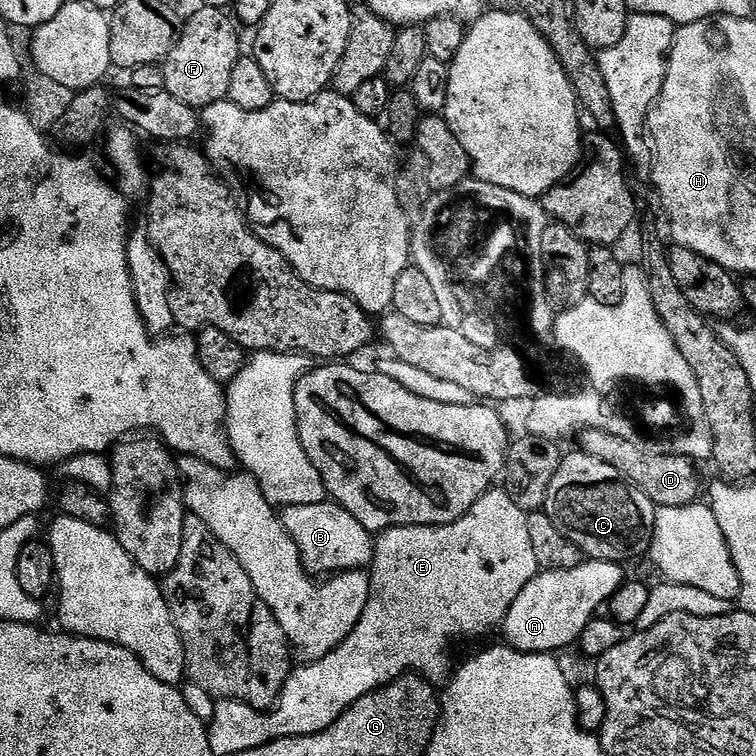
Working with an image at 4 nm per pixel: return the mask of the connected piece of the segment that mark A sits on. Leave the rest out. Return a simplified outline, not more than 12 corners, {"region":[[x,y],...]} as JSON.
{"region":[[588,558],[537,572],[502,625],[519,652],[559,653],[626,583]]}

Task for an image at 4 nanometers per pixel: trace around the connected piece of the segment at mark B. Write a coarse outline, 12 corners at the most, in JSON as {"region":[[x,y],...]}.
{"region":[[290,506],[282,519],[313,577],[371,565],[373,533],[350,510]]}

